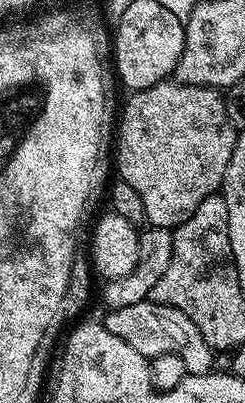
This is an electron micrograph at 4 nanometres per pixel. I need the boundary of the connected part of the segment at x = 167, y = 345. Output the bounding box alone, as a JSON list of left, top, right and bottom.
[104,301,215,374]

